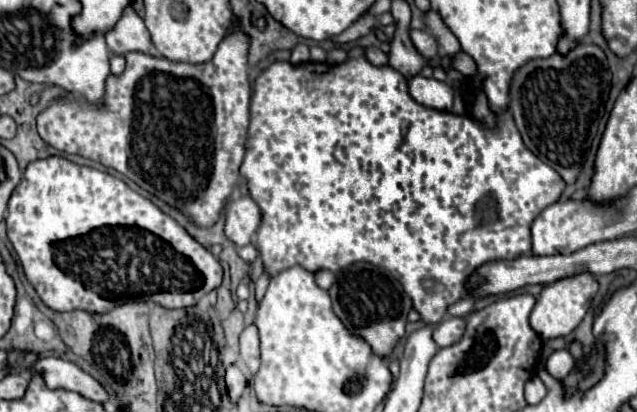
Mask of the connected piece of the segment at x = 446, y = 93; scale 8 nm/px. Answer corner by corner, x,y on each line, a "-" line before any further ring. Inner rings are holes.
421,74
415,75
409,81
409,93
417,103
425,107
433,107
439,111
451,111
453,107
451,86
434,78
425,78

